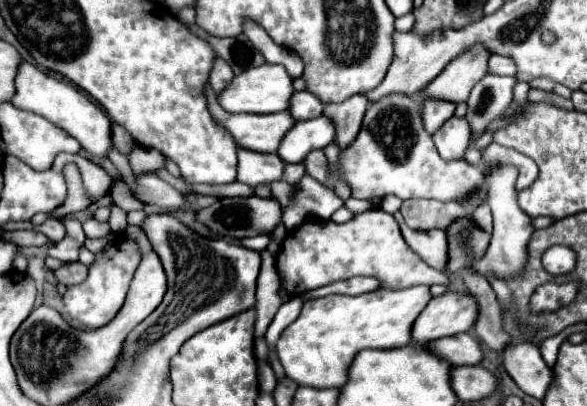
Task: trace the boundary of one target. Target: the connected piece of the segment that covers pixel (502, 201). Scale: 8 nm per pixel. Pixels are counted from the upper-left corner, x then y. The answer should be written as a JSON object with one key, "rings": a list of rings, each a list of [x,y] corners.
{"rings":[[[515,167],[493,169],[487,175],[489,205],[493,211],[493,239],[491,239],[491,245],[489,245],[485,257],[473,265],[473,271],[477,271],[483,277],[493,275],[493,277],[507,281],[511,277],[519,277],[525,271],[523,267],[527,265],[527,245],[529,245],[529,239],[531,239],[535,227],[533,227],[533,219],[527,213],[523,213],[523,209],[517,203],[515,181],[517,181]]]}

